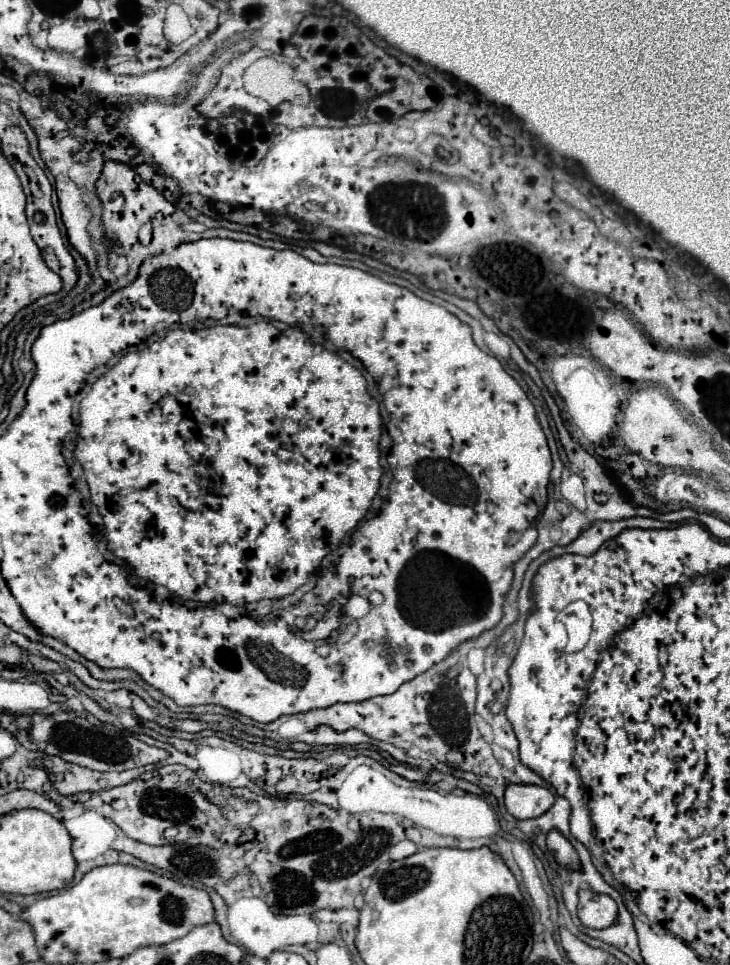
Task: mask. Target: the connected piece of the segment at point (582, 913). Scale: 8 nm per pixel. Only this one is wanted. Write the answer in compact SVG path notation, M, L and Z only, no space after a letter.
M580 889L580 903L578 903L578 917L584 927L604 929L616 921L618 907L616 901L606 893L596 893L592 889Z

